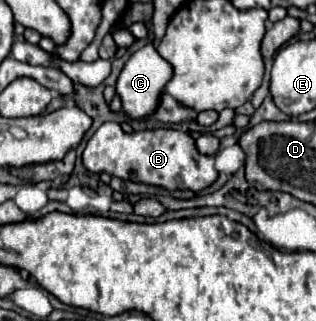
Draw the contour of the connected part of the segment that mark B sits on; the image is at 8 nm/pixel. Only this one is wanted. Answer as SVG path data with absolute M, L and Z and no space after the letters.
M106 122L96 130L96 134L86 144L82 162L90 172L96 174L108 172L110 176L118 176L122 180L156 184L166 188L168 192L172 190L200 192L218 178L218 172L214 168L214 156L200 154L196 150L194 138L188 132L172 128L156 128L126 134L120 128L120 124Z

